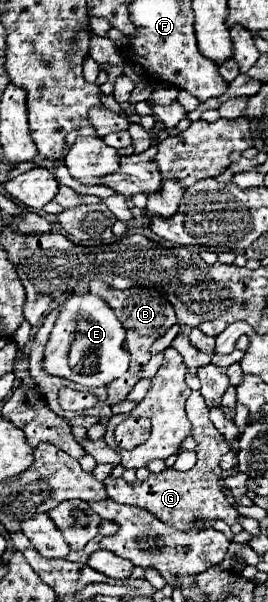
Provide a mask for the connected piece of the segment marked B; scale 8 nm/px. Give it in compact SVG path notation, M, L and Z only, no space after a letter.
M92 281L90 283L90 291L98 293L108 305L110 309L118 315L120 323L126 329L126 349L130 351L130 367L126 371L126 375L122 375L120 379L112 381L108 385L108 405L116 405L120 403L130 391L132 387L138 383L138 371L144 363L150 361L150 345L164 335L164 331L168 331L172 325L176 325L176 315L174 315L174 307L166 301L164 295L160 295L156 289L146 289L146 287L130 287L124 291L116 291L116 289L102 289L100 281Z

